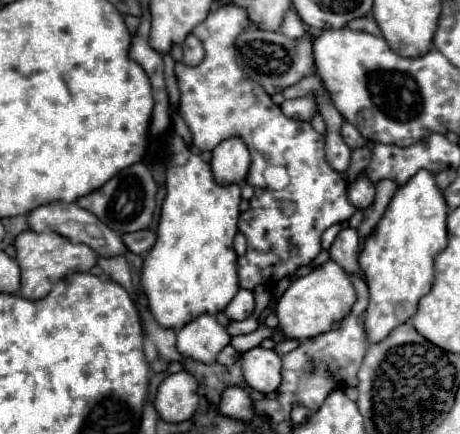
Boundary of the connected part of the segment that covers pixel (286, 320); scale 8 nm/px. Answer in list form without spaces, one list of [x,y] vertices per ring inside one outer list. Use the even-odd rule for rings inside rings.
[[[328,259],[326,263],[314,267],[308,275],[294,279],[280,297],[274,313],[278,315],[282,333],[288,339],[308,339],[330,331],[334,321],[342,321],[346,317],[354,301],[356,289],[352,285],[350,275],[336,261]]]

